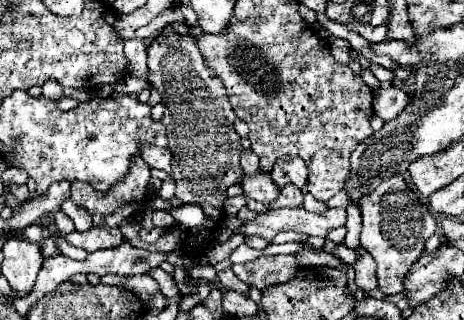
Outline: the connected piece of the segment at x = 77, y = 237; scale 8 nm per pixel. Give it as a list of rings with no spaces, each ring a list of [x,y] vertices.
[[[108,215],[108,219],[104,221],[104,227],[90,227],[86,233],[70,233],[68,235],[68,243],[74,247],[82,247],[88,253],[96,251],[96,249],[106,249],[106,247],[114,247],[116,243],[122,243],[124,237],[118,231],[118,219],[112,215]]]

